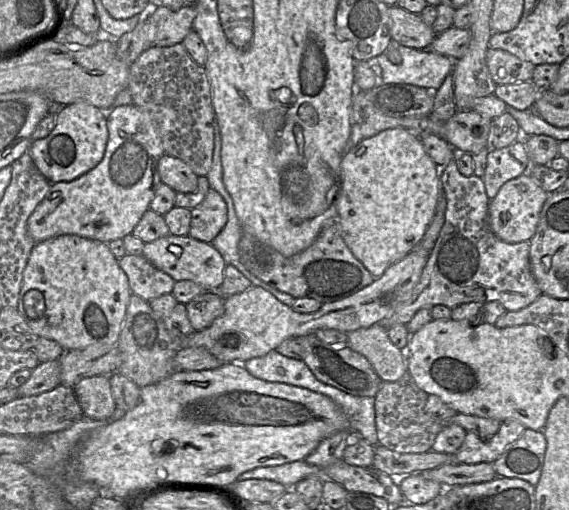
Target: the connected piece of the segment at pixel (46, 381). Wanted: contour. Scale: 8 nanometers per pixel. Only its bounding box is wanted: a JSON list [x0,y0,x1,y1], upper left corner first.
[17,360,61,397]

